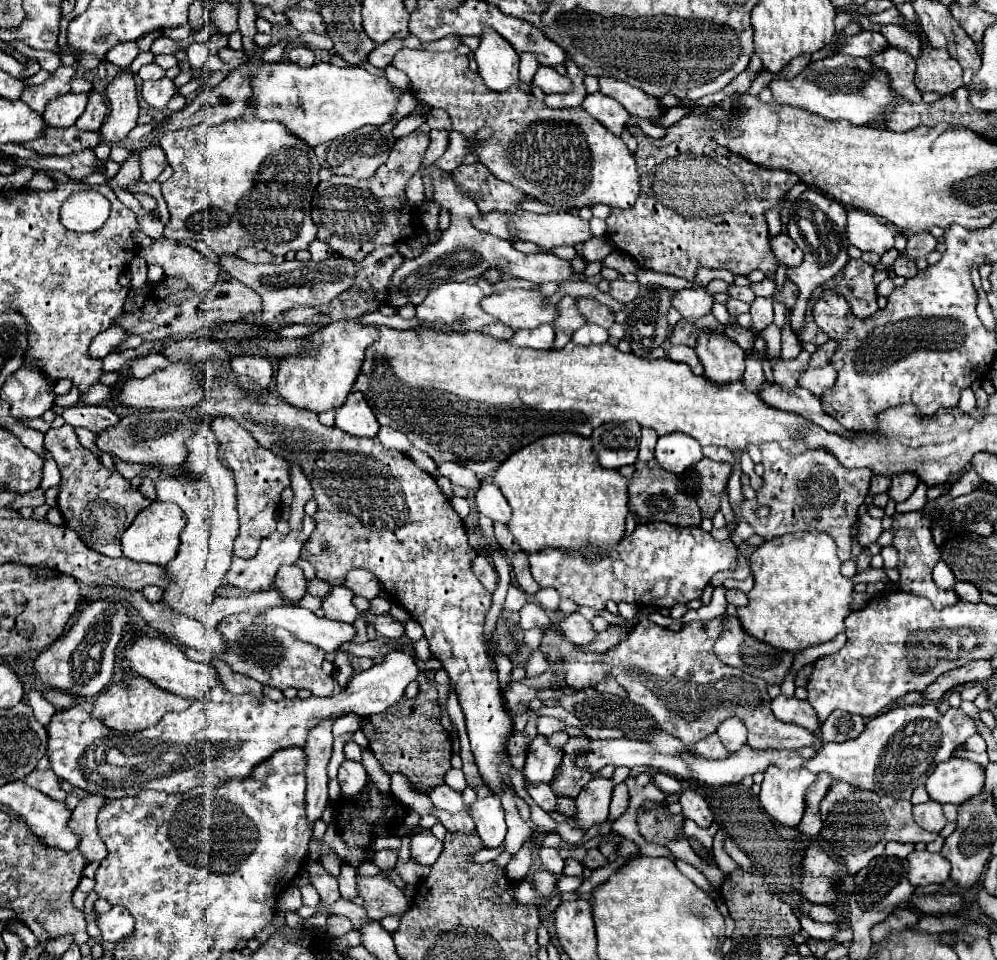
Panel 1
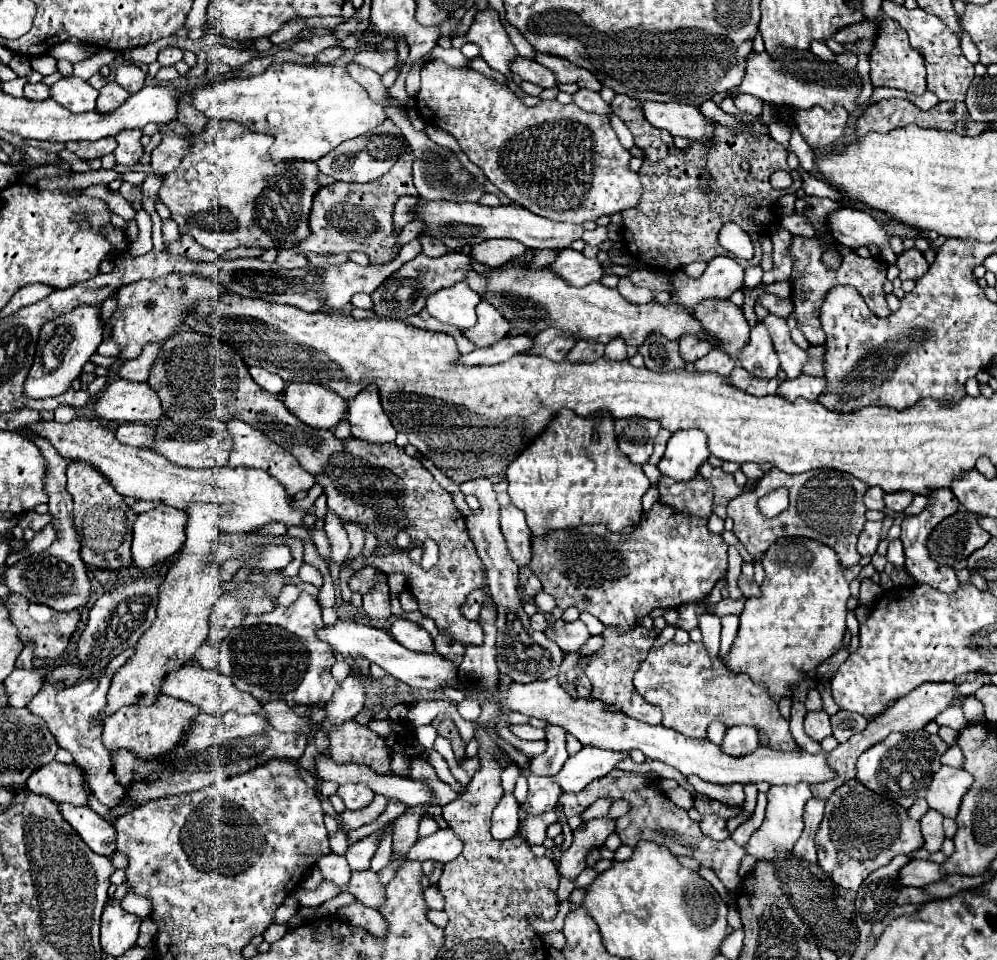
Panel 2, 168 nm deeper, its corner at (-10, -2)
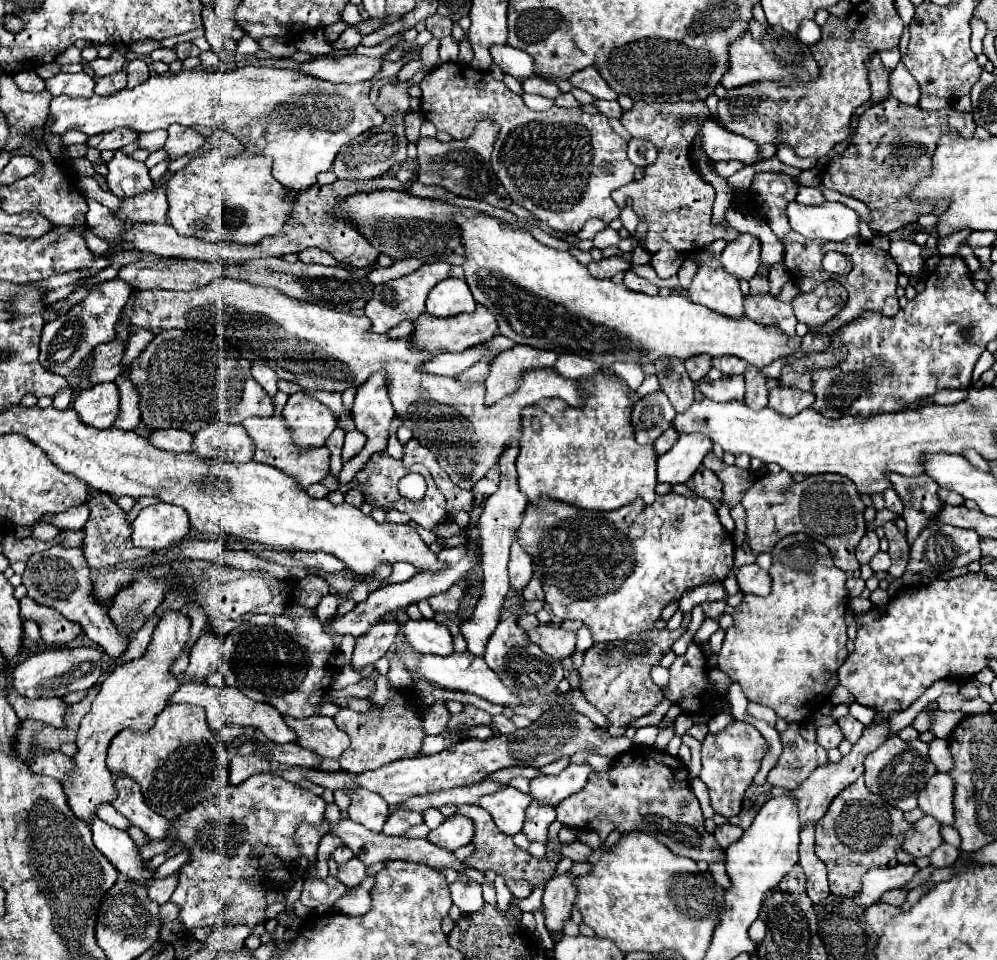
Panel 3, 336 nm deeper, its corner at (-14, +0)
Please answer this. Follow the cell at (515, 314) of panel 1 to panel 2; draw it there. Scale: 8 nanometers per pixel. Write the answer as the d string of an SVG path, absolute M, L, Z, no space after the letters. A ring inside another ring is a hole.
M481 300L477 304L477 316L479 316L477 324L469 330L463 330L463 334L477 346L495 344L507 336L507 330L511 330L511 322L507 322L499 308L495 308L487 300Z

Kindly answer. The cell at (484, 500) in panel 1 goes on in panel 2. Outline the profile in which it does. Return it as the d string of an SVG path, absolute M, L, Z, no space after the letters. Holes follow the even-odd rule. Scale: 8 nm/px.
M513 504L501 506L501 532L507 540L507 548L519 566L531 560L531 530L525 522L525 514Z

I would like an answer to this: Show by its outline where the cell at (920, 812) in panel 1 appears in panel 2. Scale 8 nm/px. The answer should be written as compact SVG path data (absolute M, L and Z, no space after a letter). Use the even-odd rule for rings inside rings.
M929 810L923 818L921 818L921 832L925 838L925 848L929 852L937 852L941 850L941 844L945 840L945 832L943 832L943 816L939 816L939 812Z

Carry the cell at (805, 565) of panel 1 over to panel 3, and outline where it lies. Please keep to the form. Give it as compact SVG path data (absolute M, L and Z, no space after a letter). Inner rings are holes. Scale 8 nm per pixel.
M793 534L793 536L785 536L779 544L775 544L773 552L773 566L769 568L769 574L773 578L771 582L771 594L761 598L761 596L753 596L753 594L745 594L737 606L737 610L733 612L733 618L735 618L735 624L731 628L727 628L727 636L725 636L725 642L723 642L723 648L719 650L717 654L717 668L723 670L733 682L737 682L741 688L743 688L743 694L747 696L749 702L757 702L757 704L763 704L763 706L769 706L771 710L775 710L777 718L783 718L787 720L789 724L801 724L805 722L825 700L829 694L823 694L823 692L833 692L833 688L837 686L837 668L845 662L847 658L847 624L845 624L845 612L847 612L847 600L849 600L849 594L847 594L847 586L845 586L845 572L839 570L835 564L833 564L833 556L831 552L825 548L825 544L819 544L819 542L809 542L809 540L803 540L799 534Z

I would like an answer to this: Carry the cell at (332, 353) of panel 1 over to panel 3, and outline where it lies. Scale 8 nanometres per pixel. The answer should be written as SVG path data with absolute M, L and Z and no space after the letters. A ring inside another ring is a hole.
M305 392L289 396L283 408L283 418L291 430L291 440L305 450L325 446L325 440L337 428L335 414Z

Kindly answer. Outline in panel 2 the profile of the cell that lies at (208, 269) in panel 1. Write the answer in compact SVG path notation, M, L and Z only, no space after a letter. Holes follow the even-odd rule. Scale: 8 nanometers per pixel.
M165 220L165 222L163 222L163 242L173 244L175 240L179 240L177 224L175 224L173 220Z

